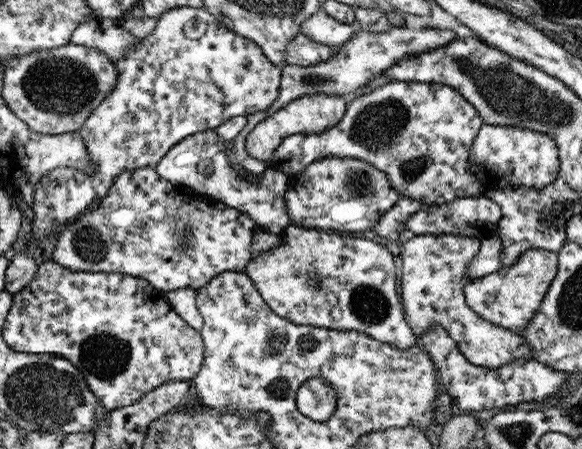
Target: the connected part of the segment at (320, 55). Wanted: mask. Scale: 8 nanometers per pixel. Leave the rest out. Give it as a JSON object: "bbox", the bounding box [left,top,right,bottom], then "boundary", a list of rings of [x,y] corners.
{"bbox":[286,32,340,67],"boundary":[[[302,32],[286,44],[286,64],[308,67],[328,60],[340,50],[340,46],[327,46],[306,37]]]}

